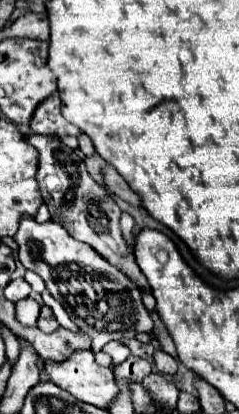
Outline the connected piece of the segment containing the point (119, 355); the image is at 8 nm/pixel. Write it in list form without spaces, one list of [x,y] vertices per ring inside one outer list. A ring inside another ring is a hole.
[[[109,342],[103,347],[103,351],[113,358],[113,368],[123,364],[131,354],[129,348],[125,344],[121,344],[121,342]]]

